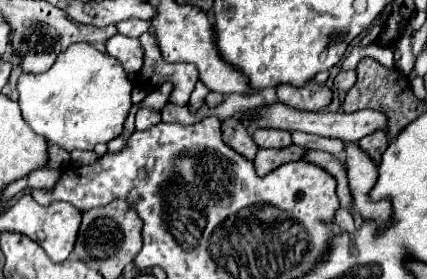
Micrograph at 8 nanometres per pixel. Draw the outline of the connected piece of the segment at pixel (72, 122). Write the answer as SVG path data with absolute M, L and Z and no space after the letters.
M72 43L42 75L22 73L16 87L20 111L28 127L66 151L94 149L98 143L116 139L132 107L132 81L124 67L88 43Z

